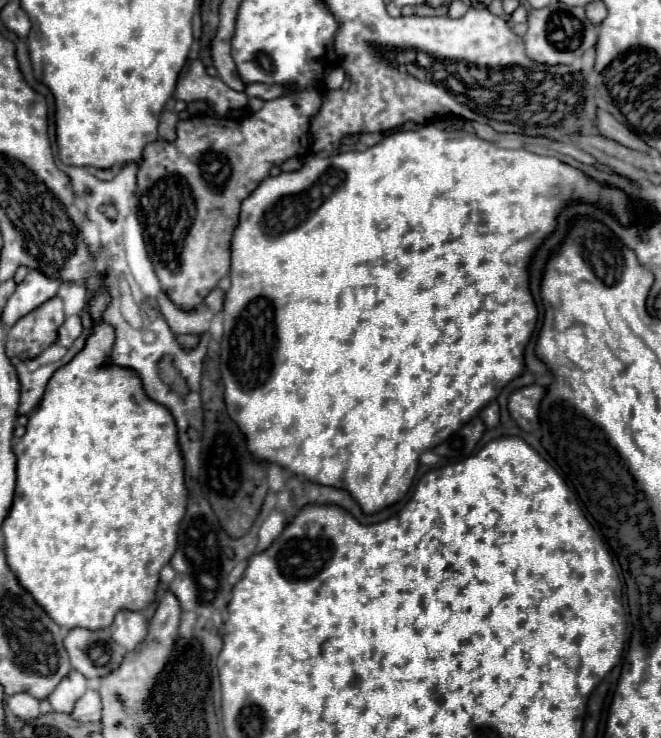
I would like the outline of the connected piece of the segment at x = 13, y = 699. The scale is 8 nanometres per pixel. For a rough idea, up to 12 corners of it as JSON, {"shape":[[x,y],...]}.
{"shape":[[14,693],[6,705],[22,721],[40,715],[30,693]]}

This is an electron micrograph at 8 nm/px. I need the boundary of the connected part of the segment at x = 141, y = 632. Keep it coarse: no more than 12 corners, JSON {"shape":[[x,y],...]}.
{"shape":[[122,609],[110,625],[112,639],[132,651],[146,637],[138,611]]}

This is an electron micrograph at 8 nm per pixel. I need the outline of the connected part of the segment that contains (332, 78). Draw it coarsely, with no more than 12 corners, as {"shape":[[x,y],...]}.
{"shape":[[336,68],[328,74],[325,86],[328,90],[341,88],[345,73]]}

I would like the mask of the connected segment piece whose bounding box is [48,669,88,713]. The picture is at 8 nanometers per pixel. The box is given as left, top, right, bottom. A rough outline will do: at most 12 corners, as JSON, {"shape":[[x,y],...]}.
{"shape":[[76,669],[50,693],[54,711],[70,713],[88,689]]}

